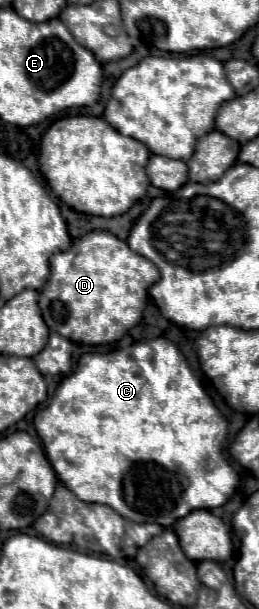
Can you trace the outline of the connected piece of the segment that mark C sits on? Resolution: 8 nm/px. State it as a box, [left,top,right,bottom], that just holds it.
[35,338,239,526]

